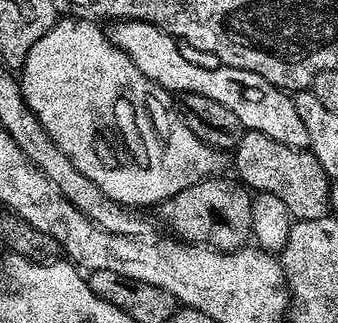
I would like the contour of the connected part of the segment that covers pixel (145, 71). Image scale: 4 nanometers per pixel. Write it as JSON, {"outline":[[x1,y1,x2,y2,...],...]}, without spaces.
{"outline":[[116,20,112,25,115,26,109,29,111,42,129,55,141,75,145,75,162,89,175,95,209,95,209,99,225,103,225,107,229,107,229,111,233,111,233,115,241,119,244,130,261,131,261,135,269,135,269,139,277,139,279,143,285,143,294,149,308,148,309,131,305,131,305,123,301,123,301,115,297,115,297,107,290,92,278,89,273,83,261,79,261,75,253,75,253,71,220,64,216,64,215,69,198,65,182,53,184,50,176,38,148,21]]}

